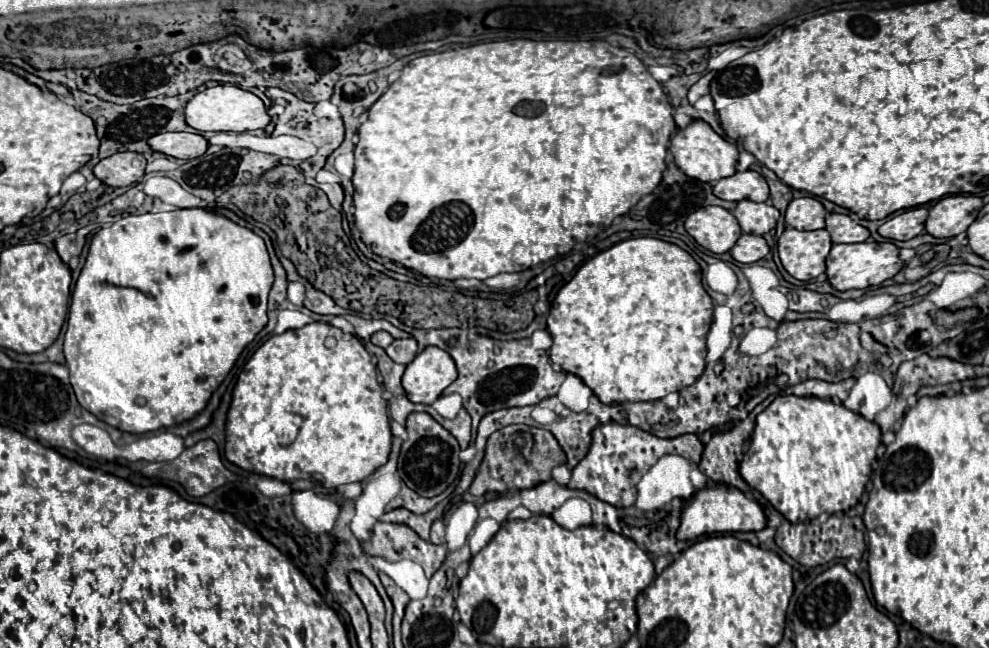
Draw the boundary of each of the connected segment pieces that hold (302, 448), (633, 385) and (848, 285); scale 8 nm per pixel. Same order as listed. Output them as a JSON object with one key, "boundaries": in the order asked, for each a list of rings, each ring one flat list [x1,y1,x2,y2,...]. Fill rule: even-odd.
{"boundaries":[[[314,321,308,323,300,329,290,329,284,331,282,335,270,335,254,353,252,357,244,363,244,369,238,375,238,381,234,385,232,391,232,403,226,415,226,459,246,471,254,471,272,479,280,479,286,483,292,483,294,479,310,479,316,481,328,489,340,487,344,483,354,483,354,481,364,481,374,469,378,469,380,465,384,465,388,461,390,455,390,443,392,443,392,433,390,433,390,419,388,419,388,403,382,397,382,387,376,379,376,365,370,357,370,353,364,349,364,345,360,343,360,339,356,335,344,333,342,329,336,329,328,323,322,321],[334,337,336,345,334,347,326,347,326,339]],[[654,237,626,239,586,261,554,297,547,317,554,341,549,357,566,373,578,375,602,403,662,399,702,375,712,313,714,301,702,285,700,265,684,249]],[[864,241,864,243,850,243,850,245,832,245,832,251,828,255,826,261,826,275,828,281,834,289,838,291,846,291,846,289,868,289,868,287,876,287,882,281,894,277,900,269,904,267,904,263,898,257,898,247,890,241,884,243,876,243,876,241]]]}

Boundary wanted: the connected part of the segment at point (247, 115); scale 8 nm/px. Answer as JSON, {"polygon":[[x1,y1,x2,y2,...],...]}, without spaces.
{"polygon":[[208,85,204,91,196,93,186,105,186,123,196,131,256,131,264,129,270,123,270,115,260,97,250,91,244,91,236,85]]}

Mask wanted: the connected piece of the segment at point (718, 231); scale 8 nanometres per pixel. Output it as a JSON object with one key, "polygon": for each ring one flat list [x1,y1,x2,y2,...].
{"polygon":[[702,207,686,217,686,231,708,251,726,253,734,247,742,229,736,217,724,207]]}

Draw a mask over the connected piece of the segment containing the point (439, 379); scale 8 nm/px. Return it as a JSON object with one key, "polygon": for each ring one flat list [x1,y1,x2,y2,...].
{"polygon":[[426,347,406,365,402,387,410,401,430,405,456,379,456,375,456,365,444,349]]}

